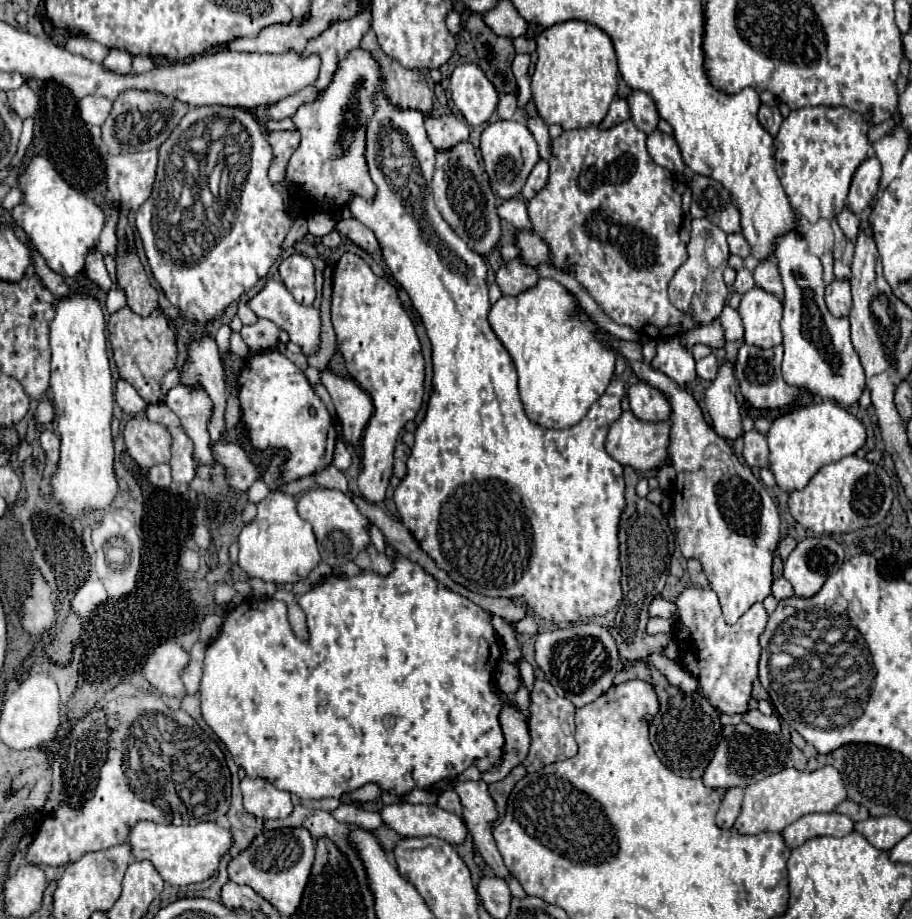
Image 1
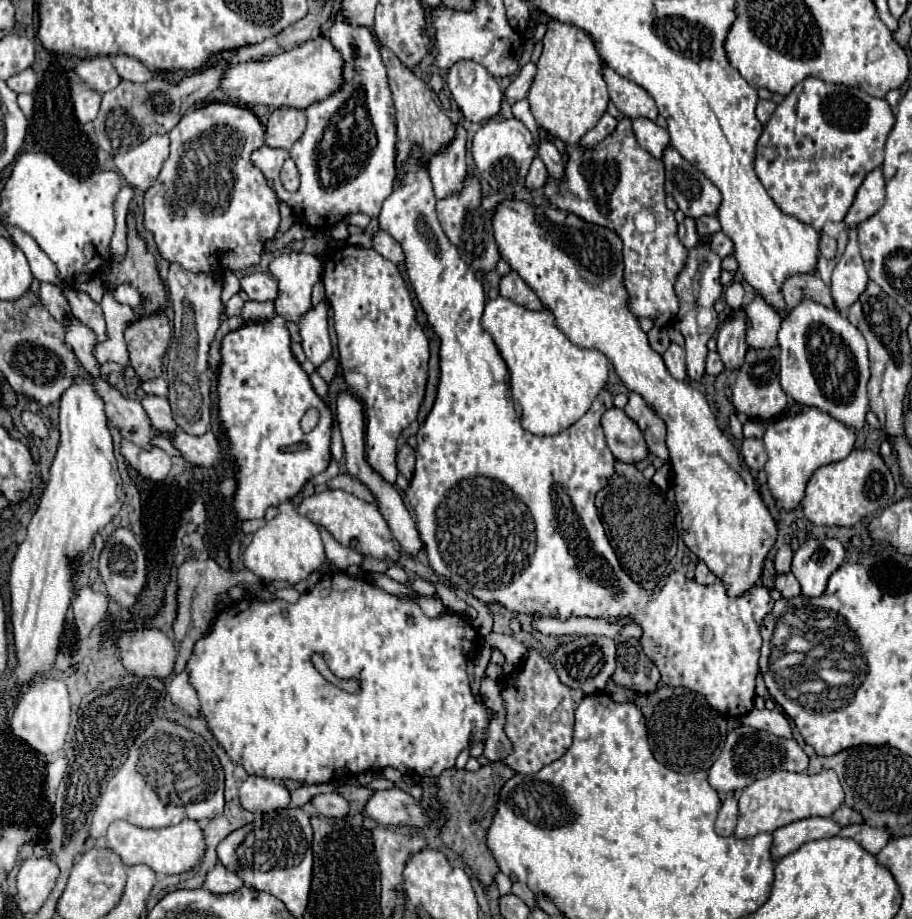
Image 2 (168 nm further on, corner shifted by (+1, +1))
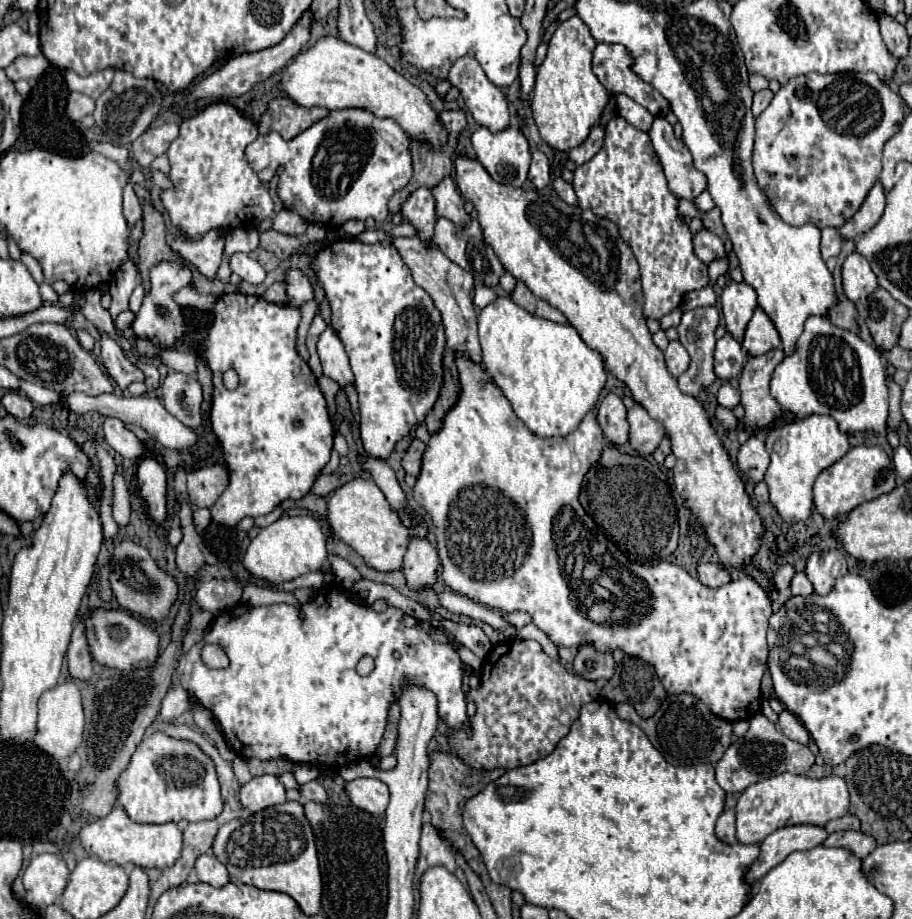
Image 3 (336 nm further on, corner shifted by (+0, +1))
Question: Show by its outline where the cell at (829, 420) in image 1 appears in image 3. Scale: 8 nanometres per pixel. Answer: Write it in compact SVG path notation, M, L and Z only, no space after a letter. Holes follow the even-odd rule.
M808 416L774 428L766 438L766 450L770 452L770 466L764 482L770 490L770 502L786 522L800 522L812 514L812 484L816 476L840 460L850 450L850 444L834 418Z

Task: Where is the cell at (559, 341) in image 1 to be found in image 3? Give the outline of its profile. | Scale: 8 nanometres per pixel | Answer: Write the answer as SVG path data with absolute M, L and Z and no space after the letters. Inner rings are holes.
M498 296L478 314L478 336L482 344L484 368L492 382L502 390L506 400L512 404L514 414L524 422L524 426L536 436L566 436L576 430L586 412L596 406L600 390L606 384L606 370L600 352L588 348L580 334L570 324L556 324L538 316L528 314L524 308L516 306L510 296Z

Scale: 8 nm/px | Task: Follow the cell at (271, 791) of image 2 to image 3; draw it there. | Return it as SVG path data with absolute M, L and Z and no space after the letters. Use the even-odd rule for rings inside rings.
M258 776L240 788L240 804L250 812L282 802L286 802L284 786L276 776Z

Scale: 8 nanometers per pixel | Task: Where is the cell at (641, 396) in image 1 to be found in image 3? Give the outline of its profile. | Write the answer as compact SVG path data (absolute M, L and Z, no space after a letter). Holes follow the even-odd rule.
M640 404L628 410L628 422L630 422L630 446L642 456L652 454L658 448L660 440L664 438L664 426L658 420L650 418Z

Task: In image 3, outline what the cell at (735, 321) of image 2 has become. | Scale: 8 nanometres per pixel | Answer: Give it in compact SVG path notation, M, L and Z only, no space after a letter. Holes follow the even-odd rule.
M728 282L728 286L720 296L720 304L728 332L736 340L742 340L744 328L758 306L754 288L748 286L746 282Z

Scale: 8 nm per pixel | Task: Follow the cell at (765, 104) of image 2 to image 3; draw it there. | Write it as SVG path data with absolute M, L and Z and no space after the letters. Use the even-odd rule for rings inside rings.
M766 88L766 90L760 90L760 92L756 92L754 94L754 104L752 104L752 112L754 112L754 116L758 116L768 104L770 104L770 100L772 100L772 90L770 88Z

